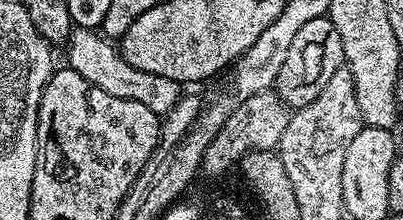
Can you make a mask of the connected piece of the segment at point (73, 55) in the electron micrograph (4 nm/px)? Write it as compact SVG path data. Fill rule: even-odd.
M74 28L67 42L69 48L68 68L74 69L87 83L99 87L99 91L107 91L107 95L115 95L115 99L135 99L135 103L143 103L143 107L151 107L158 115L164 115L175 107L179 96L179 83L175 79L166 79L164 75L151 75L151 71L139 71L139 67L131 67L121 57L120 48L112 40L106 39L100 32L92 29Z

